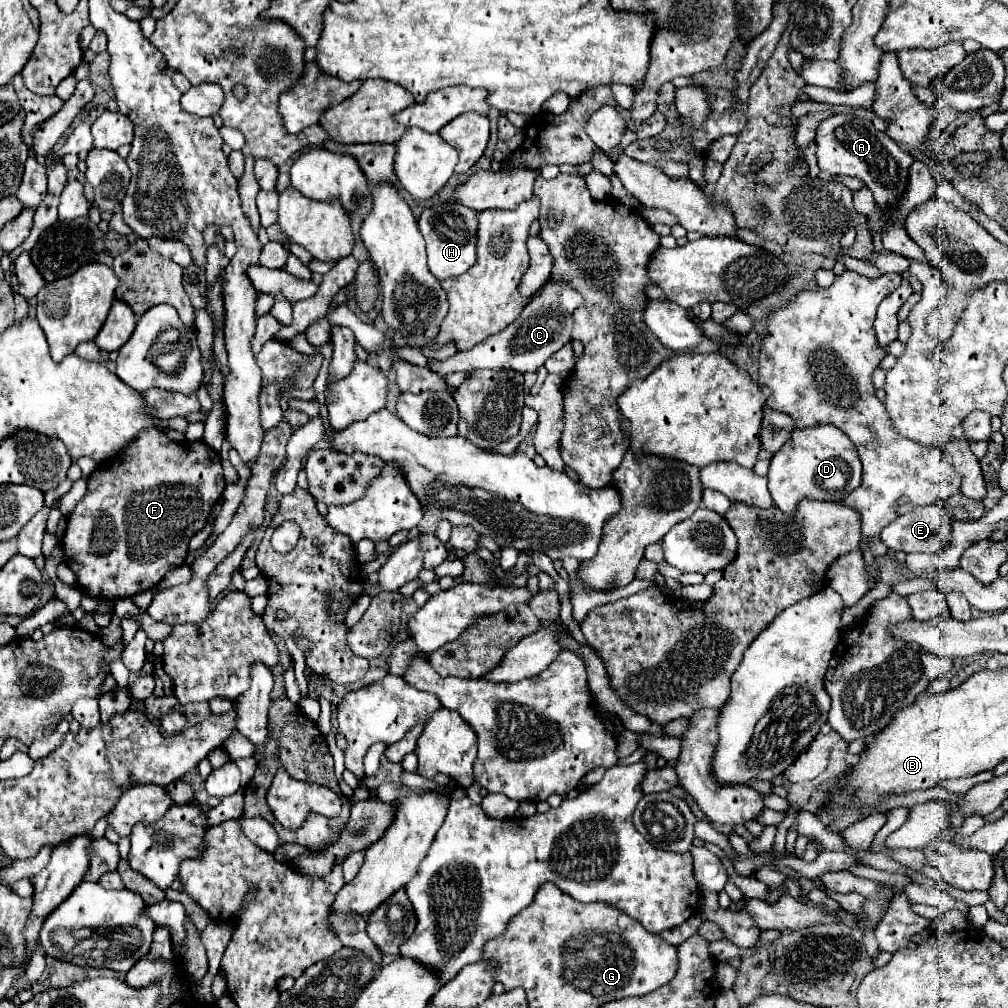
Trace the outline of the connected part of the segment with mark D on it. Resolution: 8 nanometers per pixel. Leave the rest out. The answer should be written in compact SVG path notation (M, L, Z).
M832 423L794 429L790 443L778 451L770 461L768 471L768 491L774 499L774 505L792 513L798 509L798 503L806 499L818 501L842 501L850 491L854 491L862 477L862 465L858 459L858 451L854 451L854 443L850 437L834 427Z

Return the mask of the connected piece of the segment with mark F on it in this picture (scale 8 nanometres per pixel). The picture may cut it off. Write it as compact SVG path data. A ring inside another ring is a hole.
M160 429L142 431L130 447L90 475L88 493L68 517L62 549L64 561L70 563L70 569L76 573L80 589L92 597L120 599L158 585L170 569L184 563L188 541L206 525L208 513L220 501L224 487L222 459L216 451L210 451L204 441L176 443Z

